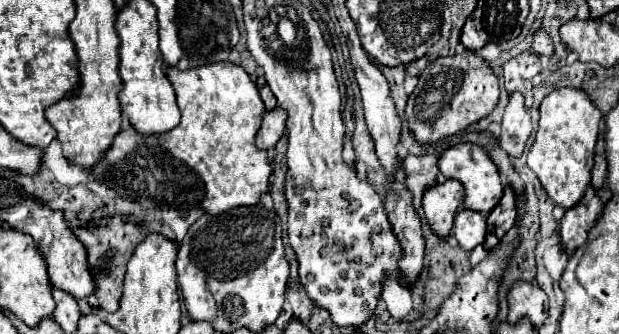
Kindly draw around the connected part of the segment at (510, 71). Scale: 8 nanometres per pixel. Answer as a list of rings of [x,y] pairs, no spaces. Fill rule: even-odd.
[[[531,52],[519,54],[503,66],[507,92],[509,94],[511,92],[521,92],[525,96],[525,106],[527,108],[531,108],[531,104],[533,104],[531,88],[533,88],[533,78],[539,72],[541,72],[541,60]]]

